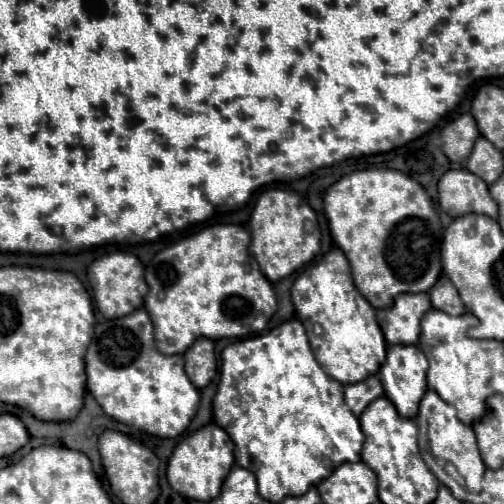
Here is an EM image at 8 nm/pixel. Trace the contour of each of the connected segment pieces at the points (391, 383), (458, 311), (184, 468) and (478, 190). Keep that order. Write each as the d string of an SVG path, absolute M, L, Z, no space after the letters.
M416 345L388 347L386 361L380 371L384 395L396 405L400 417L414 417L420 397L426 393L428 359Z
M442 275L436 281L436 285L430 289L430 299L434 309L440 309L452 317L458 317L464 313L464 303L460 301L456 287L446 279L446 275Z
M216 423L204 425L202 429L188 435L176 445L166 469L170 487L176 493L180 493L184 499L202 501L202 503L212 501L212 497L220 493L220 485L224 483L224 477L228 477L230 469L234 467L232 451L234 451L234 445L222 427L218 427Z
M466 169L446 171L438 181L438 195L440 209L452 219L468 213L482 213L492 219L498 217L498 205L492 201L488 185Z

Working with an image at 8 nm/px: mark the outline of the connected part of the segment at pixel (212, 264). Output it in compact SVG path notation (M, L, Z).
M210 225L198 233L192 233L178 243L162 249L154 255L146 267L148 295L144 309L154 323L156 349L164 355L182 355L200 337L224 339L224 337L250 337L260 333L270 317L276 313L276 295L272 283L260 273L256 261L248 251L250 233L240 225Z

